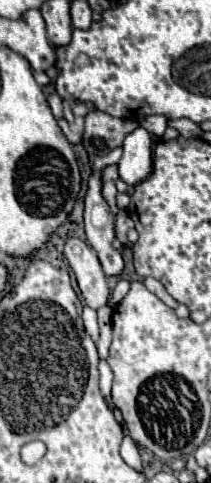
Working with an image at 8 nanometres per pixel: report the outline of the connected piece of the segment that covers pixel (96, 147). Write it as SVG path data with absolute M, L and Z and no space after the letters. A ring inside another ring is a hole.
M89 111L85 117L83 147L89 157L103 157L111 149L119 147L127 133L131 133L139 123L133 119L109 117L101 111Z

